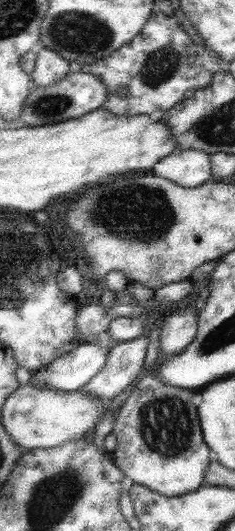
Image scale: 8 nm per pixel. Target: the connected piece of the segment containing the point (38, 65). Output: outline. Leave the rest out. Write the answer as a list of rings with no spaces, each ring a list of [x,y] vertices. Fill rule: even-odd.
[[[44,46],[36,56],[31,82],[34,82],[38,88],[40,86],[44,88],[44,86],[50,86],[50,84],[62,80],[68,72],[70,72],[69,61]]]

